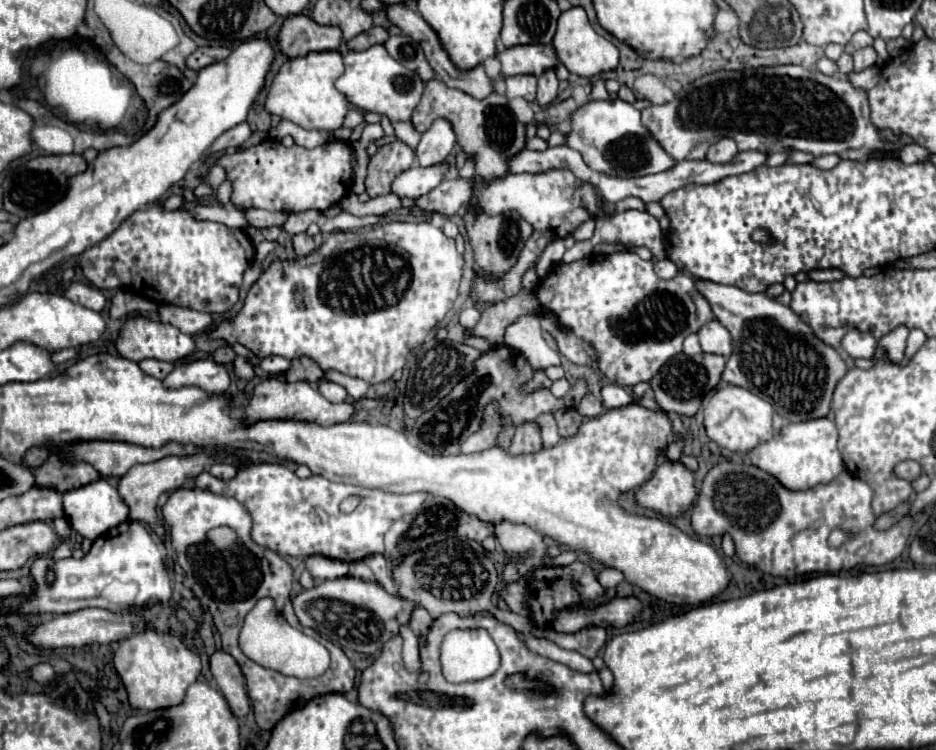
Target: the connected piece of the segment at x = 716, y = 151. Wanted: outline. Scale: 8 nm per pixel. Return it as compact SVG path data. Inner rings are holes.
M724 137L724 139L720 139L720 141L716 141L716 143L710 145L706 159L712 161L712 163L728 163L728 161L732 161L732 157L734 157L736 153L738 153L736 141Z

